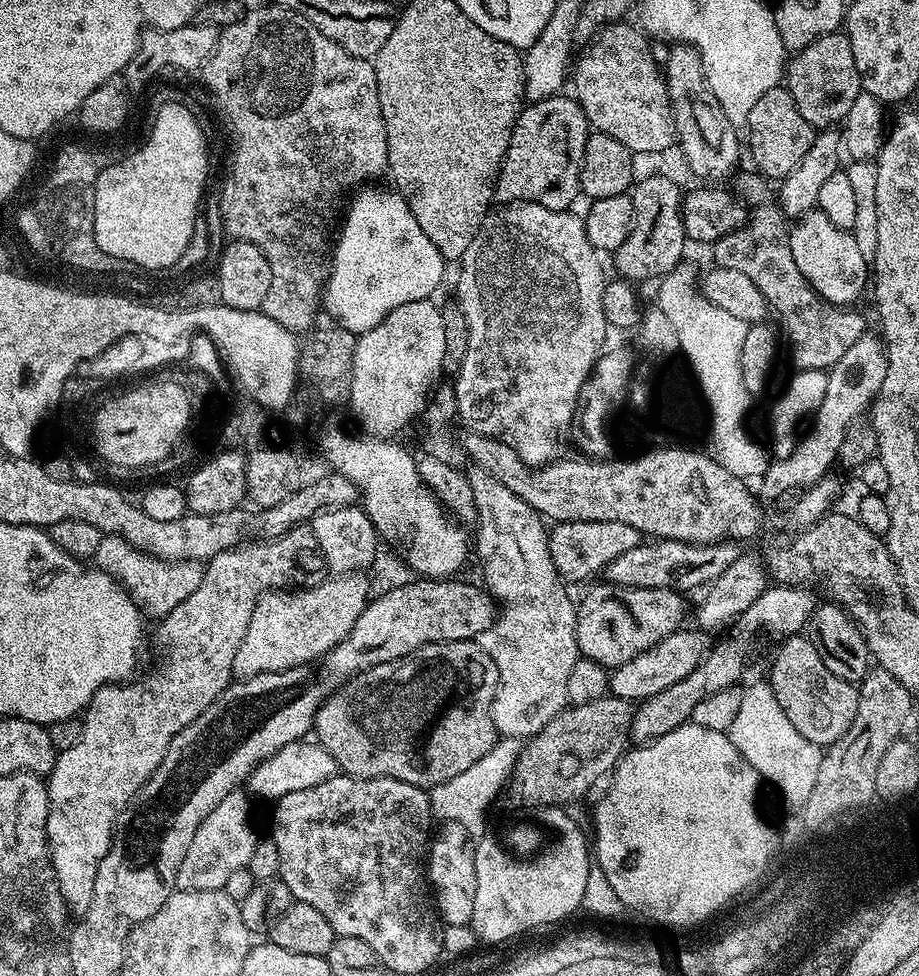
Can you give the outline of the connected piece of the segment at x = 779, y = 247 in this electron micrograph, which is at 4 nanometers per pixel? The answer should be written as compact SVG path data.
M751 175L741 182L739 189L743 199L752 207L750 215L741 228L735 228L711 245L710 252L716 259L713 261L722 268L742 270L742 274L746 274L746 278L762 290L769 309L780 315L779 327L783 339L784 336L788 339L788 348L792 351L797 369L830 369L859 336L865 335L864 316L860 312L852 312L856 310L826 302L808 285L794 262L794 254L788 245L789 229L786 224L784 228L786 217L779 203L774 202L773 193L772 196L768 193L769 185L759 175Z

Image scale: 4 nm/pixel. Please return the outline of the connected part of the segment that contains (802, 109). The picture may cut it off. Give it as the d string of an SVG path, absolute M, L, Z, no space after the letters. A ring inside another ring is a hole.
M840 30L827 32L807 44L802 51L795 53L786 64L786 87L788 93L794 98L794 106L798 114L802 114L802 118L806 118L806 122L810 122L813 128L823 130L839 125L862 91L858 70L854 66L854 50L850 50L847 35Z

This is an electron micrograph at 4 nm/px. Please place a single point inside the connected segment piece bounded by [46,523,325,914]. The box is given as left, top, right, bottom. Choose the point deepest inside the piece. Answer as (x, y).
(128, 727)

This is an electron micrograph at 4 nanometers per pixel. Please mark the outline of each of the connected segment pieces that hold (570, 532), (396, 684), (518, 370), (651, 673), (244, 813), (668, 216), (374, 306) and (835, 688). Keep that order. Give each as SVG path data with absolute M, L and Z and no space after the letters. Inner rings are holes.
M561 520L551 525L548 532L550 558L554 570L561 580L588 580L607 569L618 554L626 554L626 550L634 550L634 546L642 543L642 534L634 530L634 526L626 526L626 522L566 522Z
M447 640L445 644L427 644L402 658L382 662L370 670L359 672L355 678L344 683L318 710L314 725L314 740L332 755L337 769L345 776L357 776L359 780L373 780L379 776L389 776L395 780L410 782L417 784L419 788L431 790L436 785L462 774L462 770L467 770L469 766L474 766L474 762L478 762L482 754L486 754L495 746L498 733L492 721L492 700L495 699L496 692L495 664L485 650L479 647L476 640Z
M514 203L507 206L500 206L496 209L489 211L488 215L484 217L484 225L478 230L478 234L474 234L474 242L470 242L470 246L466 250L466 254L458 261L458 268L460 268L460 277L456 280L456 296L458 305L462 314L465 315L466 325L469 326L469 345L466 349L465 360L461 364L460 372L454 376L455 398L456 398L456 411L458 413L458 419L465 425L465 429L481 432L487 436L498 436L501 440L505 440L510 447L518 454L518 458L522 458L522 462L529 464L531 468L542 468L545 464L553 464L556 460L561 459L562 453L560 452L564 448L564 435L568 432L568 427L573 427L574 417L577 415L578 409L576 403L580 397L580 391L582 386L588 380L588 377L592 375L592 369L596 367L596 361L600 359L602 353L605 351L606 345L604 345L604 339L610 335L610 329L606 322L606 314L602 310L602 294L604 293L604 285L606 283L606 275L604 276L604 268L600 265L602 260L601 253L596 251L596 247L588 241L586 238L586 226L583 219L578 215L575 216L575 211L565 210L559 212L558 210L550 210L546 206L538 206L537 204L522 204Z
M684 631L670 633L650 650L638 654L638 658L630 658L630 662L622 662L622 666L611 669L608 677L611 695L639 702L658 694L661 690L666 690L666 686L674 686L674 682L682 682L682 678L686 678L690 670L697 668L706 655L703 638L695 636L700 634L695 631L692 631L693 633Z
M237 790L225 792L222 802L211 805L204 821L198 826L198 834L194 834L194 842L190 842L190 850L186 850L186 858L182 858L182 866L178 866L176 888L179 891L221 891L233 870L248 866L258 839L256 824L252 821L251 802L247 791Z
M644 174L630 189L632 197L632 229L614 253L617 277L628 282L659 281L685 259L684 219L680 213L682 188L674 179L659 174Z
M372 186L365 187L352 202L356 212L346 212L344 229L340 237L335 237L334 251L330 256L330 271L324 282L322 293L322 308L341 328L359 334L369 332L390 310L398 310L398 306L406 306L406 302L418 302L427 300L433 294L432 291L440 284L444 276L446 261L442 253L426 238L422 226L418 226L418 218L410 210L410 206L403 196L395 190L382 188L374 190Z
M807 635L789 636L781 644L784 645L777 650L772 660L770 677L778 706L782 706L786 718L790 718L794 730L798 730L802 738L821 746L833 744L846 734L846 730L850 730L854 714L858 714L860 693L857 685L832 674Z

